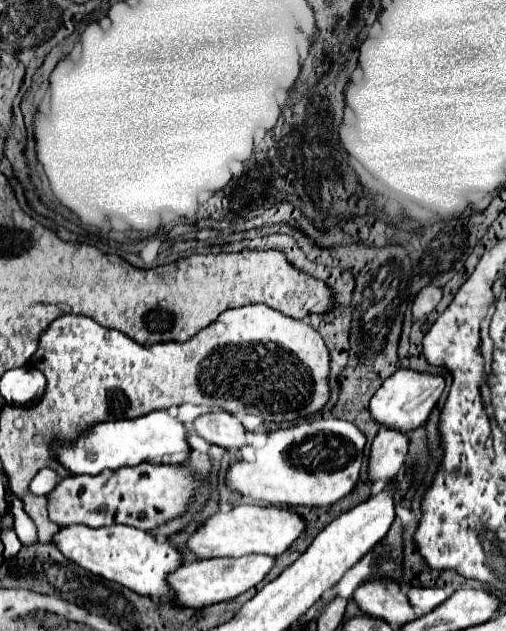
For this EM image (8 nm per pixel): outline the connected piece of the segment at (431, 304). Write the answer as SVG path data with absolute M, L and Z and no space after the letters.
M426 285L418 297L414 299L414 305L412 305L412 317L414 321L426 317L428 313L432 313L438 305L438 301L442 299L442 287L436 287L436 285Z

